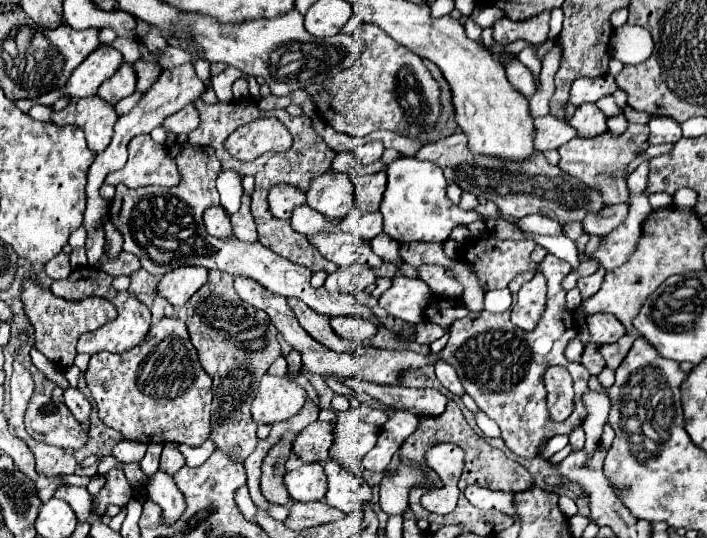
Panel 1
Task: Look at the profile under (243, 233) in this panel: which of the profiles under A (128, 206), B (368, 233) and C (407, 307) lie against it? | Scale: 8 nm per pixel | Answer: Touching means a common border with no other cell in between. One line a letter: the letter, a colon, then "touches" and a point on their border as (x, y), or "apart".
A: touches (244, 240)
B: apart
C: apart

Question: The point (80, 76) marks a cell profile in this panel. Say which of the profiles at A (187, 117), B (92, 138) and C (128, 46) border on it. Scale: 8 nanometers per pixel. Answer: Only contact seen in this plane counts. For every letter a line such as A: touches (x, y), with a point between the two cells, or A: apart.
A: apart
B: touches (84, 97)
C: touches (118, 51)

